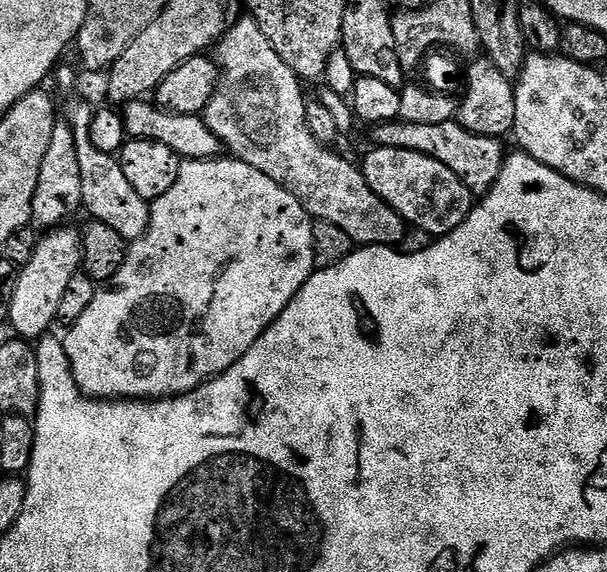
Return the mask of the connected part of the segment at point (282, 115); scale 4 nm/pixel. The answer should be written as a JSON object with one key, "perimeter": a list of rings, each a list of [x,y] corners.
{"perimeter":[[[245,18],[234,24],[225,31],[214,48],[219,76],[214,94],[202,113],[204,125],[220,139],[227,151],[228,148],[232,151],[229,153],[235,159],[254,166],[254,170],[262,170],[262,174],[274,178],[278,186],[294,194],[313,221],[334,226],[356,246],[399,245],[406,231],[403,218],[385,200],[379,200],[373,194],[368,184],[364,183],[361,169],[353,161],[344,160],[339,151],[318,143],[314,134],[310,134],[310,126],[306,122],[308,104],[300,89],[300,77],[290,70],[290,66],[286,66],[286,62],[282,62],[282,58],[278,58],[255,20]]]}

